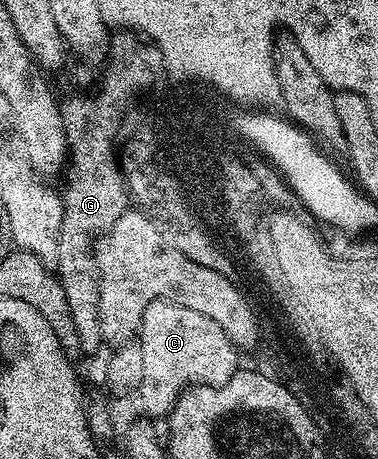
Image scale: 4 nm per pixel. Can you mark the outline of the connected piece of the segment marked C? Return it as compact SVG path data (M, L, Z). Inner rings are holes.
M157 299L144 309L140 328L140 342L144 353L144 377L140 381L136 398L142 402L147 416L169 416L179 395L191 385L219 387L231 379L239 370L239 348L204 313L188 309L184 303L170 303Z

